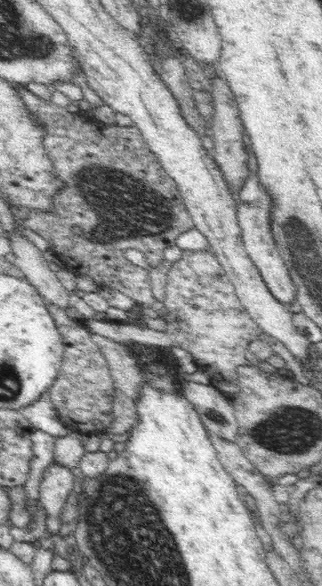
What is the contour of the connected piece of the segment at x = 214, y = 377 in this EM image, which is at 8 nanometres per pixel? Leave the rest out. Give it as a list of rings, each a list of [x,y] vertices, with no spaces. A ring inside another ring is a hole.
[[[182,250],[180,260],[171,263],[171,268],[167,272],[163,302],[177,311],[177,338],[173,338],[175,336],[173,328],[167,332],[159,332],[159,330],[147,330],[147,327],[141,328],[133,322],[123,324],[107,319],[90,321],[82,318],[76,323],[85,326],[94,337],[107,337],[121,344],[131,341],[149,347],[180,347],[192,354],[200,369],[203,369],[205,364],[211,364],[213,356],[241,356],[239,360],[245,360],[245,362],[233,362],[231,364],[233,368],[223,370],[221,374],[219,370],[215,370],[215,364],[211,364],[211,368],[205,366],[211,384],[227,398],[234,399],[235,392],[239,392],[237,390],[238,367],[256,366],[261,362],[254,353],[250,352],[248,344],[262,338],[263,332],[238,302],[234,284],[230,282],[211,250],[209,253]],[[207,356],[209,356],[209,362],[203,360]]]

